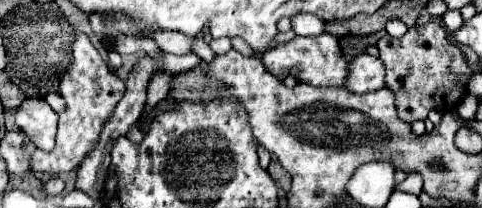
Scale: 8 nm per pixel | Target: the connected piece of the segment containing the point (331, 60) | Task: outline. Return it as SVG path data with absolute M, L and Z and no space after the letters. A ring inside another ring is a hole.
M321 33L315 37L295 37L287 43L277 45L275 49L267 51L263 55L263 65L269 69L275 77L285 79L289 73L299 71L299 81L305 81L309 85L317 87L345 87L345 77L349 71L347 59L343 59L343 49L339 45L339 39L329 33Z

